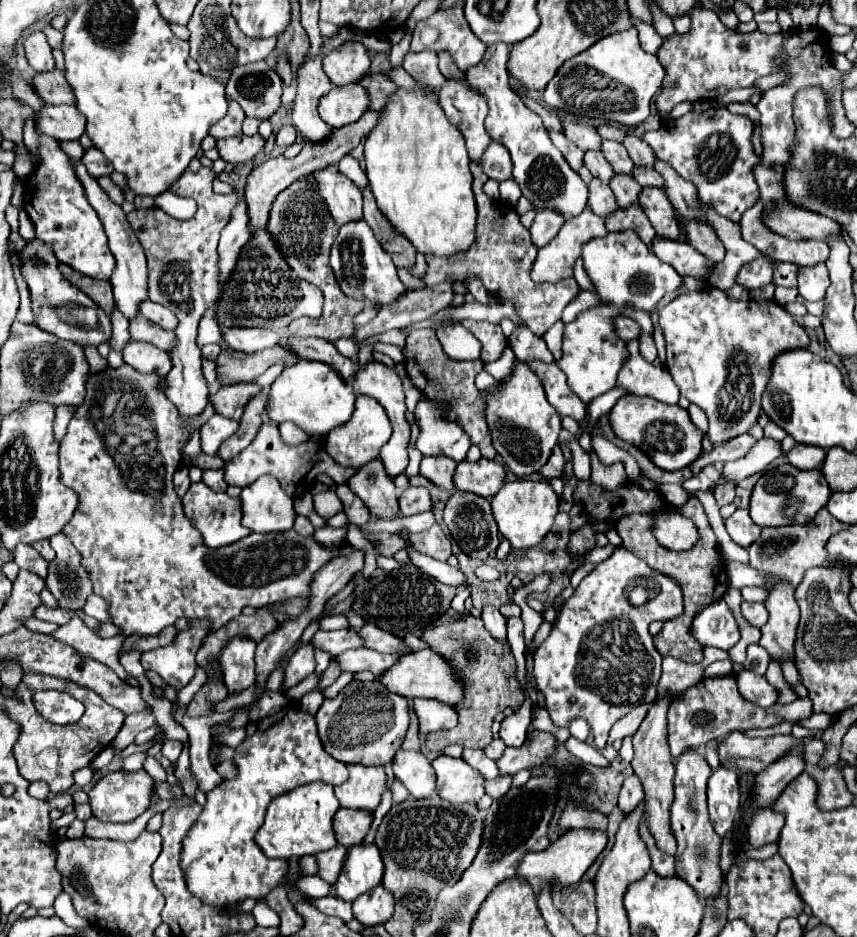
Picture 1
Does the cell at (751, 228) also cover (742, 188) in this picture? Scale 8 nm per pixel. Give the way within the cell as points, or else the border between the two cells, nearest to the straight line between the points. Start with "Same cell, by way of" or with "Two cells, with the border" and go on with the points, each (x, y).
Two cells, with the border (739, 223), (742, 214), (746, 210), (755, 206), (756, 203), (761, 199)

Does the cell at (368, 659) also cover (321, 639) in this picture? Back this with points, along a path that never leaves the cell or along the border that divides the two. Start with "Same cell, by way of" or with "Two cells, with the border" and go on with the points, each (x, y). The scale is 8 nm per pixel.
Two cells, with the border (336, 658), (340, 654), (346, 652), (346, 650), (363, 647)

